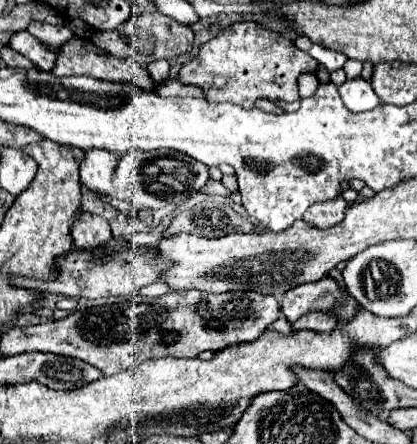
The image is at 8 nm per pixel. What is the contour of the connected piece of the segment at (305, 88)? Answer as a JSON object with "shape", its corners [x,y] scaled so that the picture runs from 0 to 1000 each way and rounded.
{"shape":[[[724,169],[715,178],[715,191],[719,191],[719,214],[724,218],[748,218],[763,200],[763,178],[753,169]]]}

